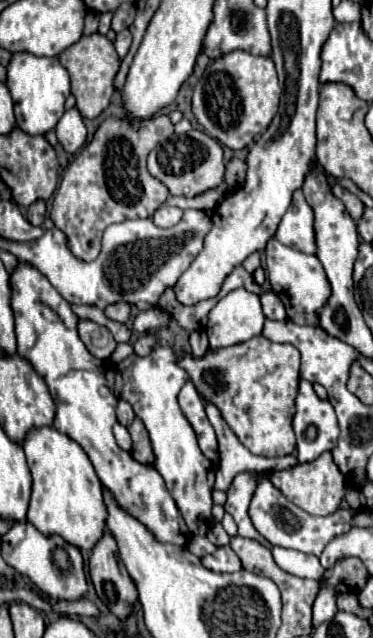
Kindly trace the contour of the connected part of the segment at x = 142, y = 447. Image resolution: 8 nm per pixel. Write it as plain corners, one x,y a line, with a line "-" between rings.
134,419
132,425
128,427
130,435
132,435
132,457
142,463
142,465
152,465
154,463
154,453
152,453
152,445
150,445
150,437
148,431
142,423
142,419

